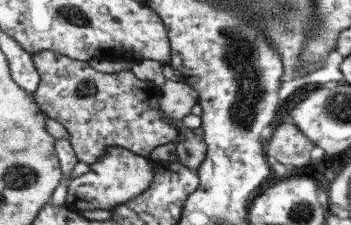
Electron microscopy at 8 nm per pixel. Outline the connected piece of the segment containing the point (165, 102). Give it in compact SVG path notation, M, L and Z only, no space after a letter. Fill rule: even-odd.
M166 81L159 87L159 109L169 120L181 122L183 117L190 115L189 110L197 102L192 89L184 82Z

